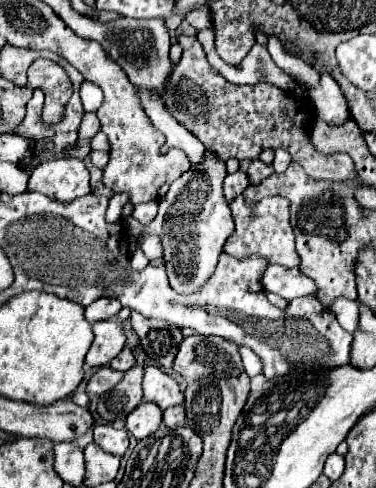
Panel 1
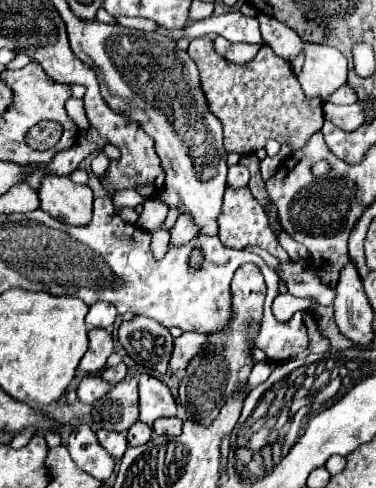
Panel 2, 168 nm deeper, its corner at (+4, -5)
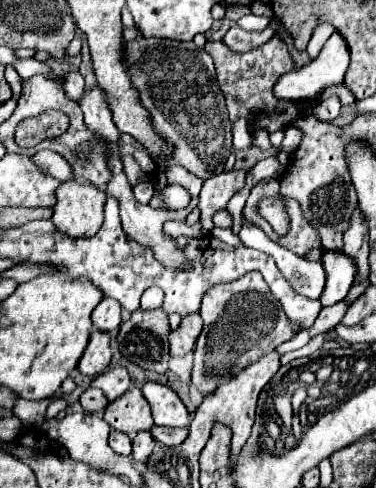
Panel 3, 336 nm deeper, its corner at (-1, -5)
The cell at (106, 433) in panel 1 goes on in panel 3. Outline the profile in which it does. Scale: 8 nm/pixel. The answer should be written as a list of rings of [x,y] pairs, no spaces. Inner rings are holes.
[[[110,431],[110,445],[120,455],[130,455],[132,453],[132,441],[130,441],[130,437],[126,433]]]

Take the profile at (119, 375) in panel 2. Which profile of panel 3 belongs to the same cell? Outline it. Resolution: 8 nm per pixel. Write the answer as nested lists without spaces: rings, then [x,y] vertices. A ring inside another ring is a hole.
[[[112,367],[106,373],[102,373],[100,377],[94,377],[90,385],[102,389],[104,395],[108,397],[108,401],[114,401],[116,397],[120,397],[128,389],[130,375],[124,367]]]

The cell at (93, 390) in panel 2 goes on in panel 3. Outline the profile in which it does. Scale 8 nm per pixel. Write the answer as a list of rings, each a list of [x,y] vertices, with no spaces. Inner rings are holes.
[[[86,389],[82,395],[80,395],[80,405],[88,411],[88,413],[94,413],[94,411],[102,411],[106,405],[108,405],[108,399],[104,397],[104,393],[100,393],[100,389]]]

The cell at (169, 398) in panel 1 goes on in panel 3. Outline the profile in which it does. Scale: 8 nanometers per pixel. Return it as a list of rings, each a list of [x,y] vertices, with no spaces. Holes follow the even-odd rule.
[[[148,381],[144,383],[142,393],[152,407],[154,425],[166,425],[166,427],[188,427],[190,425],[184,403],[170,387]]]

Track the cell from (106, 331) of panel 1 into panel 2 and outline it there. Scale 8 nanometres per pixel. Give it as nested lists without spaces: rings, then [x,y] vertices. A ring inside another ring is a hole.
[[[91,329],[89,331],[89,349],[79,363],[79,369],[87,375],[101,373],[105,369],[107,357],[111,353],[113,353],[113,337],[105,329]]]

